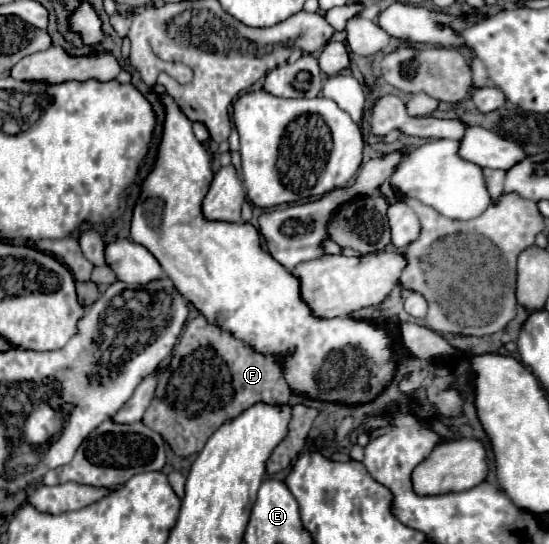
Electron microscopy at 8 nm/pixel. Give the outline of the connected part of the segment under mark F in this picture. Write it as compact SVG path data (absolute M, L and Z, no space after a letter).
M202 315L188 321L172 359L158 379L154 399L146 409L142 423L154 429L170 449L188 457L198 453L218 425L232 421L256 403L286 405L290 389L282 379L282 367L274 357L254 353L230 333L210 325Z

